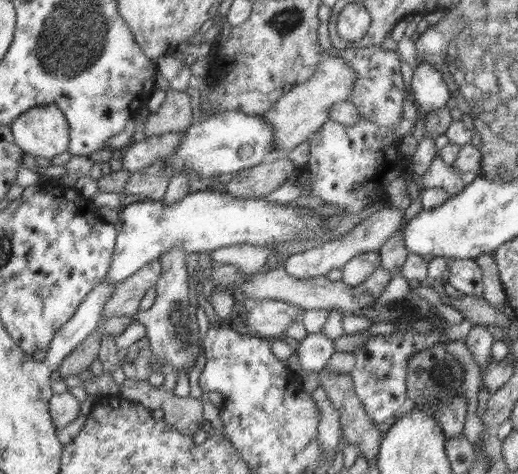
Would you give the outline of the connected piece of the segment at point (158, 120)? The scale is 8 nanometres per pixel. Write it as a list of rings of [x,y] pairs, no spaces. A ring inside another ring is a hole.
[[[168,89],[161,105],[147,117],[140,136],[150,137],[186,131],[193,123],[192,108],[191,93]]]

